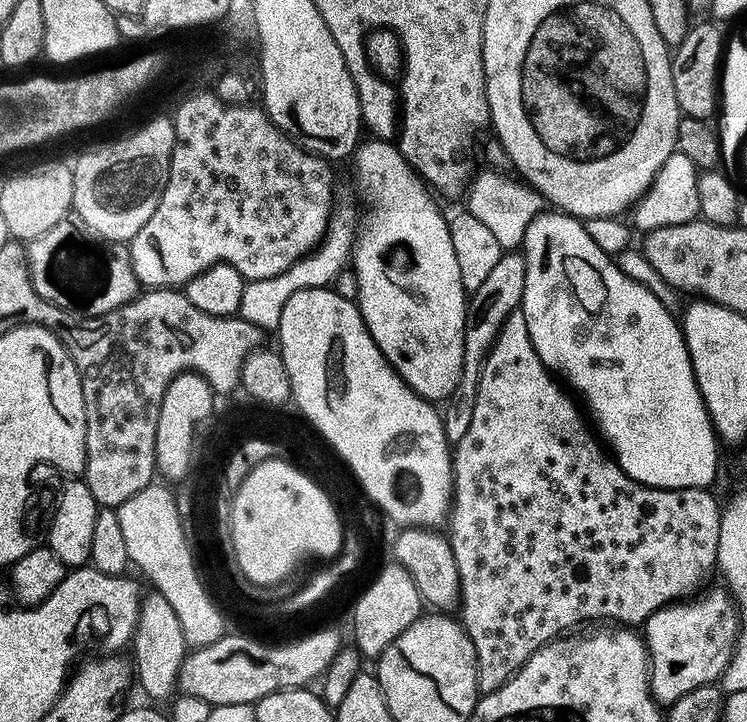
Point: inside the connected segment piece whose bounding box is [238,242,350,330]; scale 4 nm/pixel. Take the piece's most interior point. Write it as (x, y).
(263, 300)

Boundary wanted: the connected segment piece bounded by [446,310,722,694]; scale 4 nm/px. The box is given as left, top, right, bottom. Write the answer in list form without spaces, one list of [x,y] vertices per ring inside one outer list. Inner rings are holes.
[[[523,311],[512,312],[504,324],[500,325],[500,332],[481,366],[477,382],[477,398],[474,402],[474,414],[470,426],[467,427],[462,440],[454,444],[452,507],[446,521],[446,529],[448,528],[446,537],[458,566],[458,578],[461,579],[462,607],[459,609],[458,616],[463,623],[464,633],[472,639],[472,645],[476,651],[476,664],[479,668],[479,691],[484,694],[501,688],[541,646],[575,629],[572,627],[579,620],[600,622],[603,621],[600,620],[603,616],[609,616],[612,620],[620,620],[616,622],[624,626],[639,625],[647,620],[654,610],[695,593],[705,583],[703,580],[717,567],[721,501],[716,501],[708,488],[677,488],[675,490],[647,488],[644,484],[631,480],[620,469],[615,459],[602,447],[593,429],[591,427],[588,429],[584,425],[584,420],[580,417],[579,410],[576,409],[577,401],[575,399],[572,401],[556,383],[558,383],[557,377],[548,371],[542,358],[538,358],[534,350]]]

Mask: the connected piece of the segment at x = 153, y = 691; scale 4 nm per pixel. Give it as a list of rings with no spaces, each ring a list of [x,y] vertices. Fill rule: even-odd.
[[[149,592],[149,596],[147,593],[140,602],[140,617],[136,623],[136,633],[132,636],[130,653],[134,661],[135,679],[146,690],[149,699],[156,701],[164,700],[177,691],[180,667],[190,647],[184,641],[178,614],[160,592]]]

